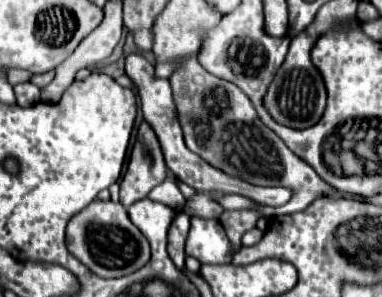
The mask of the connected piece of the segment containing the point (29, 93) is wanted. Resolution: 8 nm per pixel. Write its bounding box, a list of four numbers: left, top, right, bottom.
[16,83,40,107]

